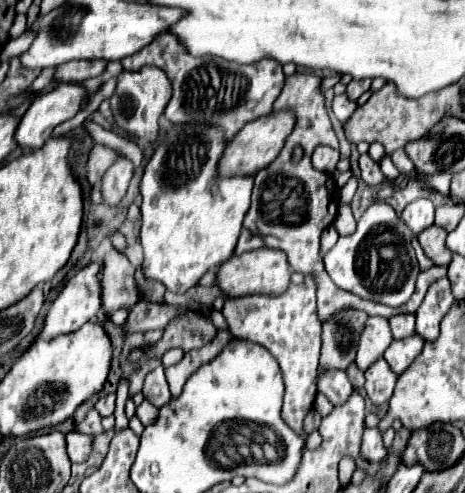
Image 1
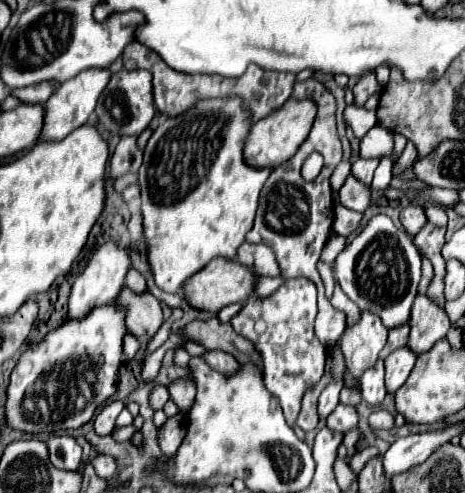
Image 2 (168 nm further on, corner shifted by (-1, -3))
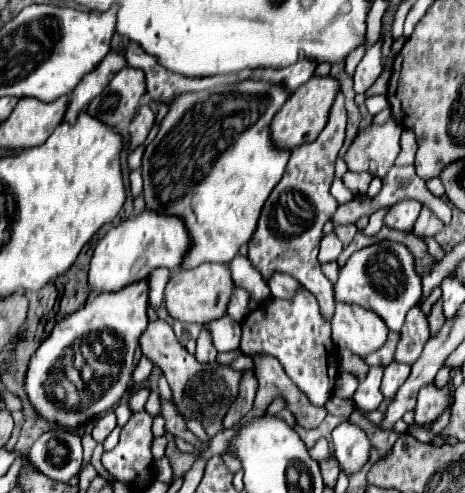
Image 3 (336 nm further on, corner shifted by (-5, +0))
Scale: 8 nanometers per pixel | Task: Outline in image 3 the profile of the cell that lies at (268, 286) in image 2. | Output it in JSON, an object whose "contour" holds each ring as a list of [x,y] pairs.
{"contour":[[[237,256],[229,266],[231,266],[231,276],[233,276],[235,286],[247,290],[253,302],[261,304],[261,302],[265,302],[267,298],[271,298],[269,284],[263,280],[261,272],[249,262],[249,258]]]}

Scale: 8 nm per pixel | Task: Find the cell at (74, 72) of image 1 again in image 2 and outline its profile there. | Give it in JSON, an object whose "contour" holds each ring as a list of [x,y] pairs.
{"contour":[[[39,83],[35,87],[23,87],[23,89],[13,89],[11,95],[17,97],[21,103],[45,103],[55,87],[51,83]]]}

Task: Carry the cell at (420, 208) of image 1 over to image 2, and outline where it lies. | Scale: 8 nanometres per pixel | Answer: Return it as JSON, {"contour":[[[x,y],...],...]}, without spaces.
{"contour":[[[413,203],[407,205],[407,207],[401,211],[399,219],[401,219],[401,223],[403,223],[403,227],[405,227],[405,231],[407,231],[409,235],[417,235],[419,229],[427,223],[427,217],[425,217],[423,207],[421,207],[421,205],[413,205]]]}

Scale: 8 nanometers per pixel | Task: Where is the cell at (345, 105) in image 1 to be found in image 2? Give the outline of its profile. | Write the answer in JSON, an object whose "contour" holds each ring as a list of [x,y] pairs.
{"contour":[[[347,105],[345,109],[345,119],[347,125],[353,129],[355,137],[363,137],[373,125],[377,125],[377,113],[375,111],[367,111],[365,107],[357,107],[357,105]]]}

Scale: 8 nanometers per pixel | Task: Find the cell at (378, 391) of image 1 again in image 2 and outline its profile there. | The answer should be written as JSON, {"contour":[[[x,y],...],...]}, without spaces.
{"contour":[[[379,359],[379,361],[377,361],[371,369],[367,369],[367,371],[361,375],[361,379],[359,379],[361,395],[363,395],[363,399],[365,399],[369,405],[373,405],[373,407],[381,405],[383,399],[385,399],[385,395],[387,395],[383,377],[385,377],[385,369],[383,369],[383,361]]]}

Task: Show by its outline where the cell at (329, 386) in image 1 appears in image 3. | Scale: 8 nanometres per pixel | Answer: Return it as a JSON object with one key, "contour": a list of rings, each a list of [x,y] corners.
{"contour":[[[345,420],[333,430],[333,446],[333,454],[339,460],[341,470],[345,470],[351,476],[367,462],[371,442],[357,424]]]}

